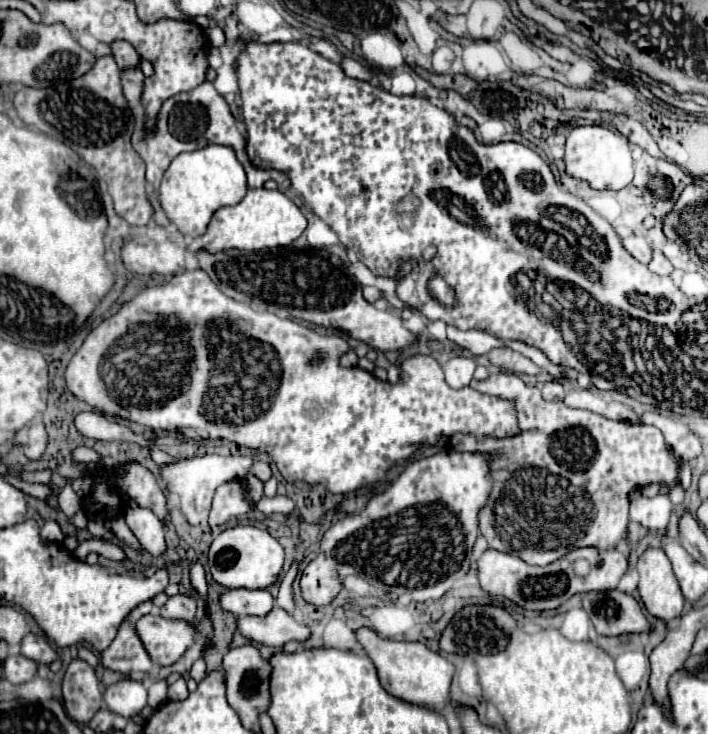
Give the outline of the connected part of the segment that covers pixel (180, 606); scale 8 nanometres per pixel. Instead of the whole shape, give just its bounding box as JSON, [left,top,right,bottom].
[158,594,196,622]

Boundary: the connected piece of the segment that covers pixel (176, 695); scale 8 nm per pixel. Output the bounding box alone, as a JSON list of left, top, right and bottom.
[168,678,188,700]

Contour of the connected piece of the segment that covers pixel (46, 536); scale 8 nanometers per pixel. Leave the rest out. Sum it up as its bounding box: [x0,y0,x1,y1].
[40,520,64,544]

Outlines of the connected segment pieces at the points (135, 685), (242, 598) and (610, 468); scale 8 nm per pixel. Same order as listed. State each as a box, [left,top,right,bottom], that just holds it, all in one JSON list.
[[104,678,148,718],[220,590,274,616],[450,372,680,566]]

